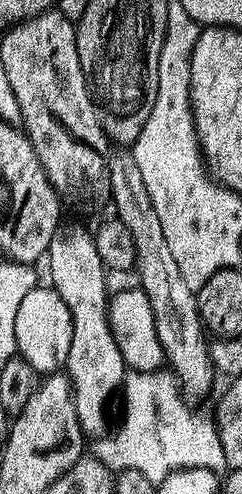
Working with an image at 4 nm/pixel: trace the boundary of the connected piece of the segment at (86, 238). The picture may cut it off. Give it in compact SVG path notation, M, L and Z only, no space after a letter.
M61 223L57 228L54 238L50 242L46 253L48 268L52 271L51 287L56 289L56 293L66 302L66 306L72 315L72 337L70 338L70 350L68 351L68 363L66 365L66 375L72 382L72 394L76 398L76 413L80 428L89 437L105 435L109 427L108 416L104 411L108 408L108 399L116 392L116 387L124 380L126 365L122 354L118 350L118 342L112 333L112 327L108 321L108 280L104 260L98 254L95 235L87 232L80 224Z

